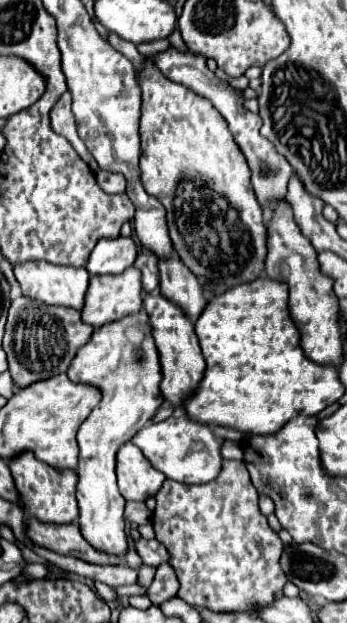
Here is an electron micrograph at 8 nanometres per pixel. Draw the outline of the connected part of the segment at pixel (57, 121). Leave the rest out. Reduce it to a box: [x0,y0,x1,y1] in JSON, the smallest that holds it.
[51,92,99,172]

